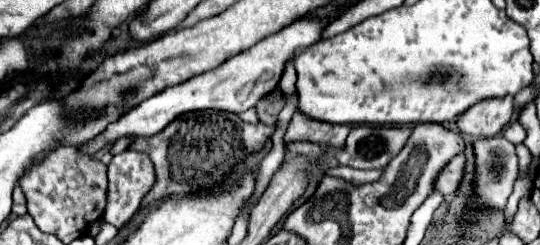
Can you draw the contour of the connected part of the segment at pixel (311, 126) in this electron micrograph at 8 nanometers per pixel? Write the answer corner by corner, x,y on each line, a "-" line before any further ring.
296,111
290,127
286,131
284,141
314,141
318,145
326,145
330,149
340,149
344,145
344,137
348,137
350,125
332,125
324,121
316,121
312,117
304,117
304,113

